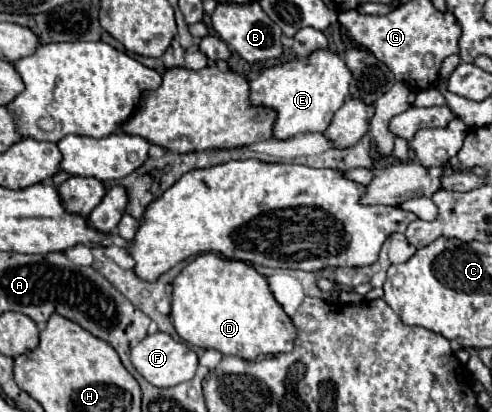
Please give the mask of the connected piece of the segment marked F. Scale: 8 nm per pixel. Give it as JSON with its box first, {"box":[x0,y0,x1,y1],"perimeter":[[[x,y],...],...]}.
{"box":[130,333,198,387],"perimeter":[[[156,333],[156,335],[148,335],[144,341],[140,341],[130,355],[130,361],[134,365],[134,369],[154,387],[174,387],[178,383],[190,381],[196,373],[198,367],[198,357],[196,353],[182,341],[174,341],[170,335],[166,333]]]}

